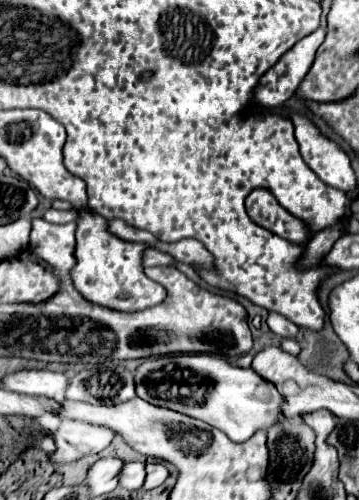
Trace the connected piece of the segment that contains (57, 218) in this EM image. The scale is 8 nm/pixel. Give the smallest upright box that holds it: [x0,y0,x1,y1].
[45,208,73,224]

